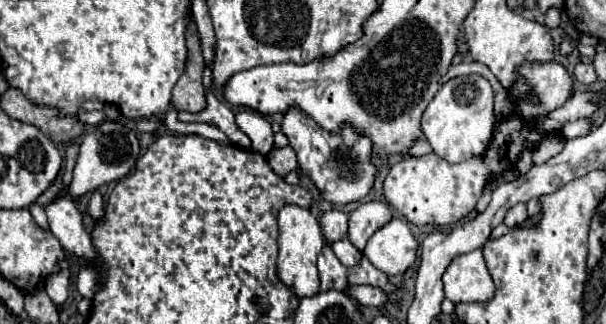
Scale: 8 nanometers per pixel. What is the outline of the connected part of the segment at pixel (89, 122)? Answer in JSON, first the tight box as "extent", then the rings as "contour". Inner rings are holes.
{"extent":[77,111,105,129],"contour":[[[91,111],[91,113],[79,113],[79,117],[77,117],[87,129],[93,129],[93,127],[97,127],[103,119],[105,119],[105,115],[103,115],[103,111]]]}

